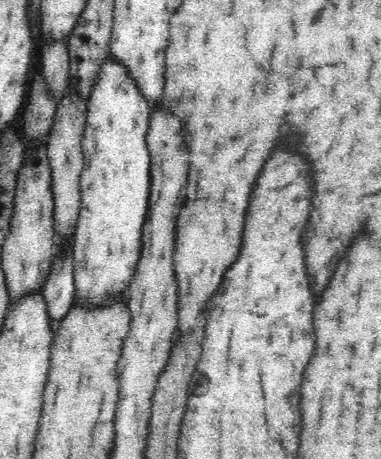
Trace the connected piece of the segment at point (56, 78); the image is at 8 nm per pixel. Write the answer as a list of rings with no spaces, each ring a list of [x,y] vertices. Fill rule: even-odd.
[[[62,39],[60,43],[48,43],[42,47],[40,54],[43,78],[56,106],[62,101],[69,85],[70,56],[67,43],[68,39]]]

